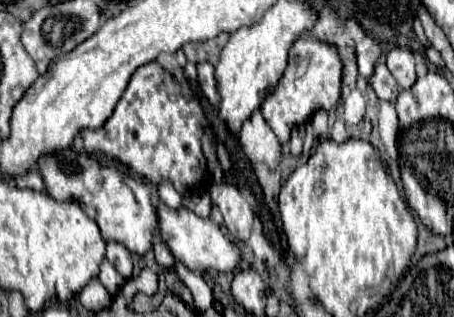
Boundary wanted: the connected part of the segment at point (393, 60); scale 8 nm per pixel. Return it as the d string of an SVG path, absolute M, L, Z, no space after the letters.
M391 49L387 55L387 67L395 77L399 89L411 89L415 83L415 57L409 49Z

